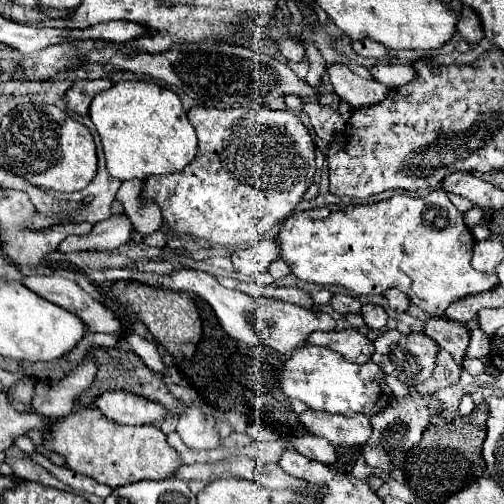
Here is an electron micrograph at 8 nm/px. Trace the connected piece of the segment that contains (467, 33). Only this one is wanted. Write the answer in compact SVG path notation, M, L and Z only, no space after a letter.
M463 8L459 22L457 22L457 32L469 42L469 44L477 44L483 38L483 30L481 30L481 22L479 16L471 10L471 8Z

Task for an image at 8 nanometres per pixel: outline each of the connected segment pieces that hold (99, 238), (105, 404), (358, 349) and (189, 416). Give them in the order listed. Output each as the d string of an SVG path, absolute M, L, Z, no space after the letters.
M111 216L103 222L99 222L91 234L87 236L67 236L59 246L57 250L63 252L63 254L69 254L69 252L79 252L79 250L98 250L109 251L123 246L125 242L131 242L129 238L129 232L131 232L131 222L127 216L123 218L117 218L117 216Z
M105 392L95 398L93 406L117 424L153 424L169 414L157 402L139 398L131 392Z
M345 328L345 330L333 330L333 332L313 332L305 344L315 344L315 346L325 346L335 352L339 352L345 360L353 364L365 364L371 360L373 352L373 342L361 334L355 328Z
M197 406L185 408L183 418L179 418L177 432L185 442L185 446L193 450L213 450L213 448L219 448L221 444L213 418L199 412Z

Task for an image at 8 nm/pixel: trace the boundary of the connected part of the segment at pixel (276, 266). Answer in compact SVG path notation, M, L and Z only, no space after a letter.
M275 260L275 262L269 266L269 274L271 274L275 280L279 280L279 278L285 278L289 272L291 272L291 268L287 266L287 262L283 264L281 260Z

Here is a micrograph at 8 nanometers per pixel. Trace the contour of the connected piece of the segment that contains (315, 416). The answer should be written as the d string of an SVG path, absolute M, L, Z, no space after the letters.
M307 410L299 416L301 424L315 436L327 438L333 446L365 444L371 436L371 422L363 414L343 418L343 414L323 414Z

